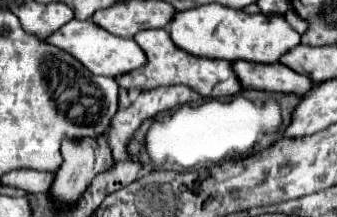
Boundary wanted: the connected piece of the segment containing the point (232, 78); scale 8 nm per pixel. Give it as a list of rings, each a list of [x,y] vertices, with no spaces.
[[[143,30],[137,32],[135,42],[141,46],[141,50],[147,56],[147,64],[143,68],[137,68],[135,72],[127,72],[127,76],[119,76],[115,80],[121,88],[139,88],[139,90],[153,90],[159,86],[175,86],[185,84],[193,88],[197,94],[205,98],[219,98],[219,96],[235,96],[241,92],[241,82],[231,70],[231,64],[227,60],[211,60],[211,58],[197,58],[183,50],[179,50],[173,42],[167,30]]]

